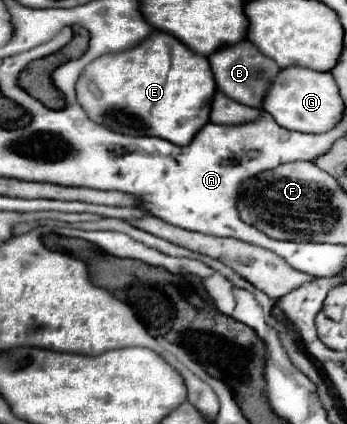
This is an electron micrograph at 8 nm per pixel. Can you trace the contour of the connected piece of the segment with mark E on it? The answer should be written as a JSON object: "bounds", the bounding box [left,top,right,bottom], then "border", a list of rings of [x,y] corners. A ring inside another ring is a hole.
{"bounds":[76,30,216,146],"border":[[[156,30],[142,44],[126,52],[106,54],[90,62],[76,84],[76,92],[78,92],[78,102],[82,104],[86,114],[94,122],[108,126],[114,132],[122,132],[130,136],[158,136],[158,138],[166,138],[176,146],[186,146],[200,132],[200,128],[210,120],[210,108],[212,108],[216,84],[210,72],[208,58],[192,52],[178,38]]]}

